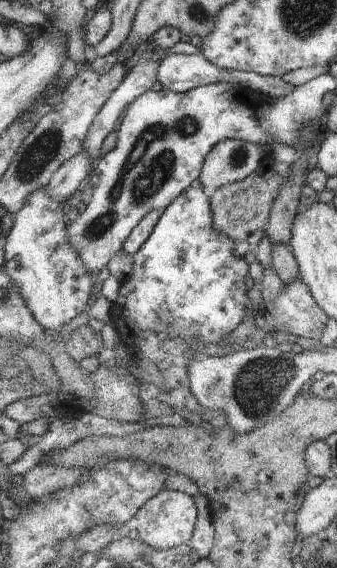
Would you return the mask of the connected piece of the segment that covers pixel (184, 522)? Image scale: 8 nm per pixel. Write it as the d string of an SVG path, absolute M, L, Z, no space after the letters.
M164 489L140 508L132 526L138 533L137 540L156 550L171 550L181 546L188 548L192 536L195 534L198 514L196 500L190 494Z

